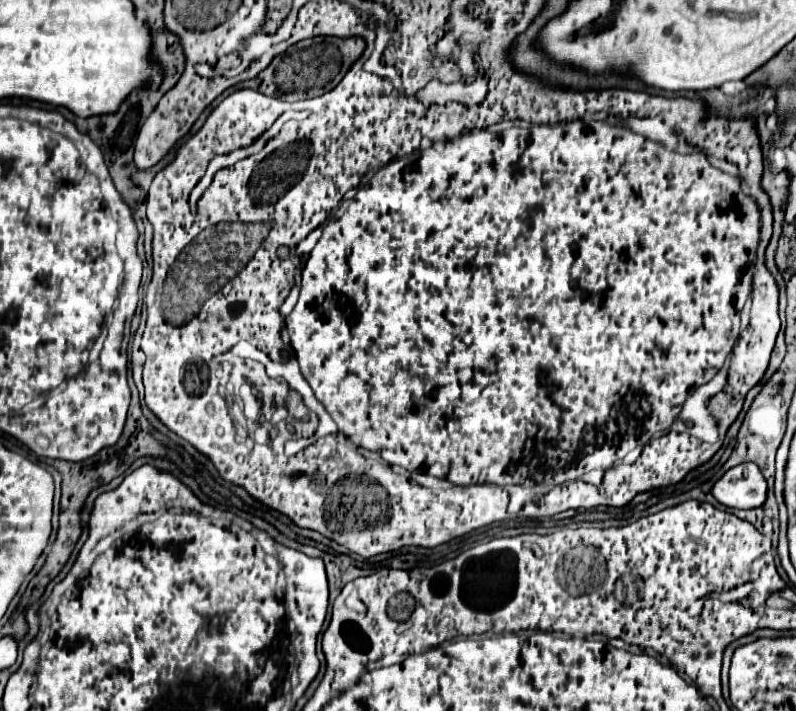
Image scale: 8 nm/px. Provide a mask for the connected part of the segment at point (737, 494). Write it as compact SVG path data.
M745 462L725 472L713 486L713 496L727 508L759 508L767 500L767 480L753 462Z

